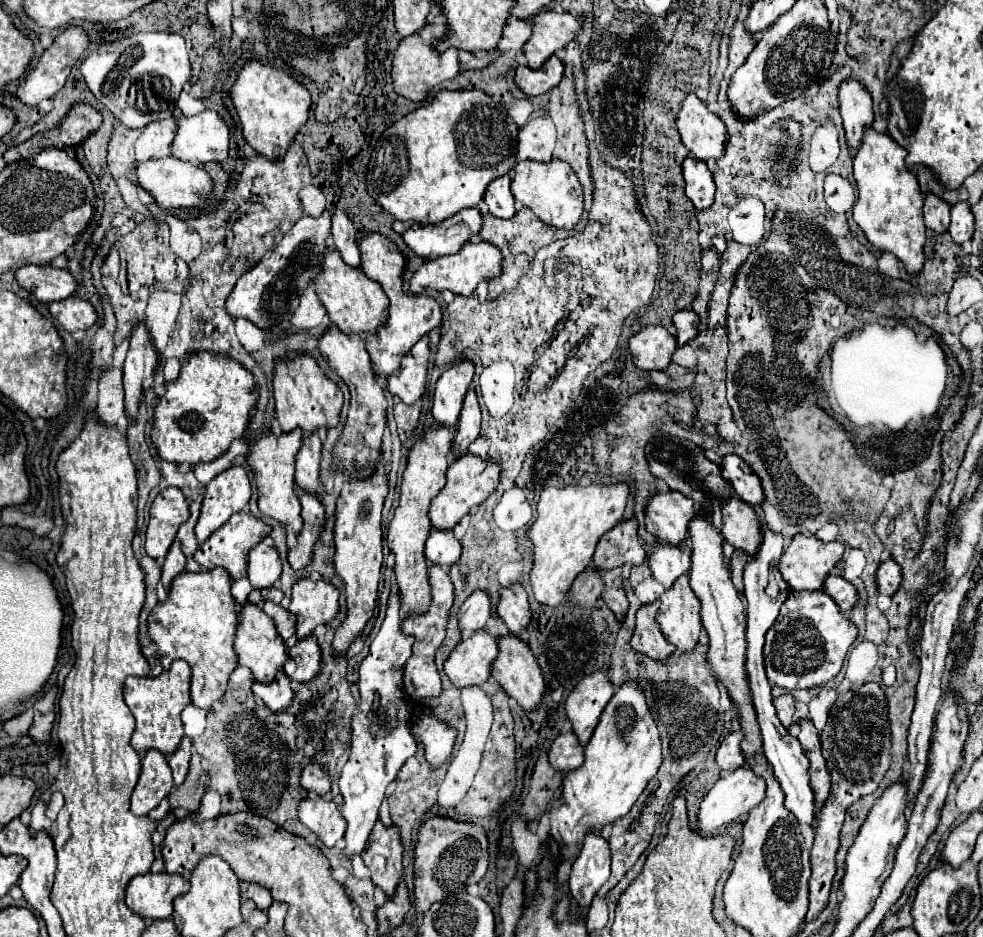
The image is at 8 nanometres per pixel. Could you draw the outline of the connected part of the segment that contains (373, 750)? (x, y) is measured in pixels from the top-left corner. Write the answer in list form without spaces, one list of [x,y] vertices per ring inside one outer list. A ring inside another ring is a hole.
[[[392,595],[388,601],[386,619],[376,635],[376,639],[370,643],[370,653],[360,663],[360,695],[362,703],[358,707],[358,713],[352,721],[352,741],[350,741],[350,757],[346,765],[342,767],[340,775],[340,793],[344,795],[342,815],[348,821],[346,829],[346,847],[344,853],[348,857],[362,853],[366,839],[378,821],[378,809],[386,797],[388,785],[396,779],[400,767],[416,755],[418,743],[414,735],[410,733],[410,711],[412,705],[404,699],[402,691],[402,671],[410,657],[412,649],[412,637],[404,635],[400,629],[402,617],[400,617],[400,599],[398,595]],[[380,695],[380,711],[378,711],[378,723],[380,727],[374,727],[368,713],[372,711],[374,697]]]

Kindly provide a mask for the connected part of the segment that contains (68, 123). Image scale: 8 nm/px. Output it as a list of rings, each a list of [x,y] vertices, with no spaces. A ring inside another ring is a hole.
[[[78,103],[72,107],[68,117],[54,129],[54,137],[58,135],[58,145],[76,147],[82,145],[92,133],[98,131],[102,123],[102,115],[92,107]]]

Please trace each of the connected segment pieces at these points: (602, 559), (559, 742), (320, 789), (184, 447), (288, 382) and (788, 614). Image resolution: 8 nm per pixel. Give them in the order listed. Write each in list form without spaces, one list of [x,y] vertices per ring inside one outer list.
[[[628,519],[602,535],[594,553],[594,567],[598,571],[608,571],[626,563],[640,565],[646,557],[646,547],[638,537],[638,521]]]
[[[570,731],[570,733],[564,733],[554,739],[548,757],[550,757],[550,765],[554,769],[568,773],[568,771],[574,771],[580,767],[580,763],[584,761],[584,749],[580,747],[576,735]]]
[[[308,763],[302,771],[302,787],[308,789],[308,791],[314,791],[318,795],[326,795],[330,793],[330,785],[332,785],[332,779],[330,779],[330,773],[318,765],[318,763]]]
[[[210,351],[194,353],[190,359],[182,363],[180,377],[172,383],[166,383],[166,395],[156,405],[152,441],[158,449],[158,455],[178,465],[180,463],[198,465],[198,463],[210,463],[218,459],[230,449],[230,443],[234,439],[240,439],[246,435],[250,425],[250,415],[256,409],[256,401],[258,401],[256,377],[246,367],[242,367],[242,363]]]
[[[310,355],[276,361],[274,399],[276,399],[276,417],[282,431],[294,431],[294,427],[300,427],[304,433],[310,433],[318,431],[320,427],[324,429],[336,427],[340,421],[342,391],[322,373],[322,369]]]
[[[790,591],[778,619],[766,633],[764,665],[766,675],[788,691],[812,689],[832,681],[844,663],[850,645],[856,641],[858,627],[838,611],[834,599],[824,591]]]

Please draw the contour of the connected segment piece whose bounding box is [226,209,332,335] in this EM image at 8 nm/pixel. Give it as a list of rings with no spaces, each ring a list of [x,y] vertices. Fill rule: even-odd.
[[[326,209],[320,217],[302,217],[294,227],[282,237],[282,241],[272,249],[268,259],[262,259],[254,269],[244,273],[234,285],[226,299],[226,311],[238,319],[244,317],[252,321],[258,329],[266,333],[286,333],[290,329],[290,319],[298,309],[300,297],[306,287],[322,273],[322,261],[328,251],[326,239],[330,237],[332,215]]]

